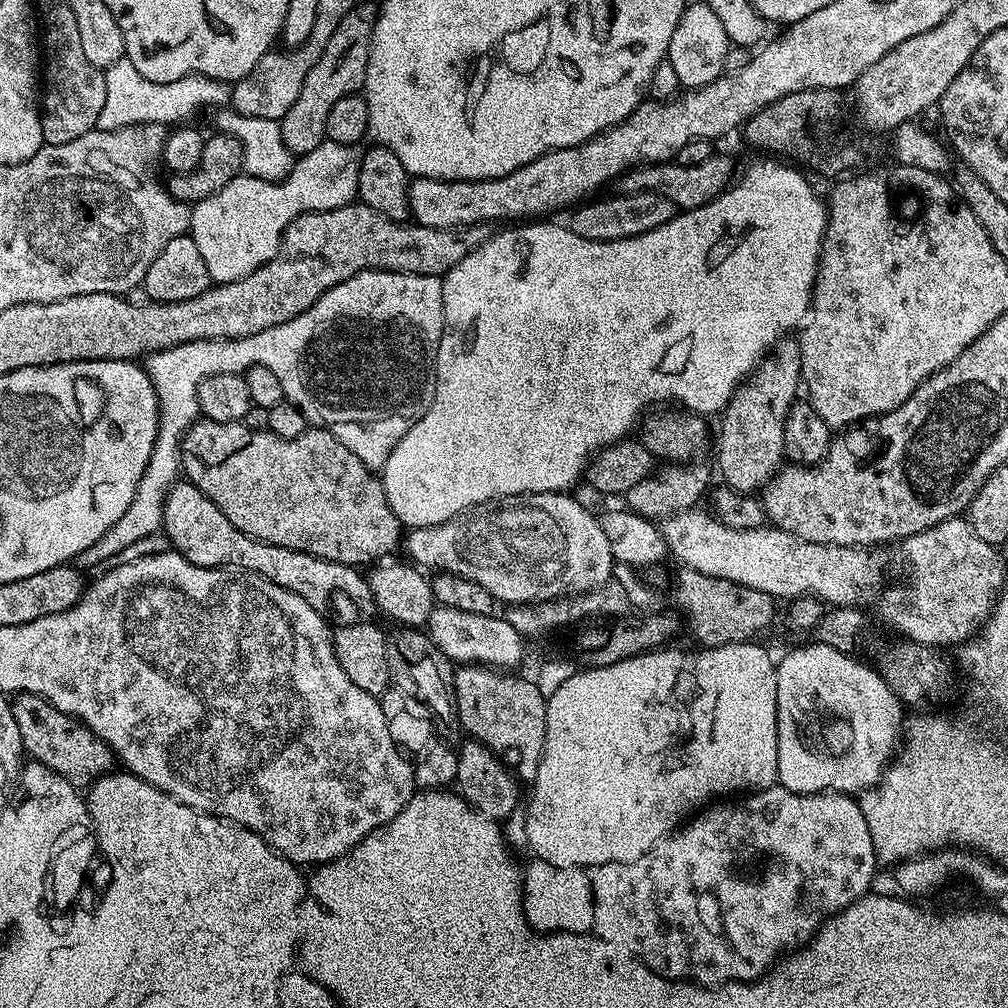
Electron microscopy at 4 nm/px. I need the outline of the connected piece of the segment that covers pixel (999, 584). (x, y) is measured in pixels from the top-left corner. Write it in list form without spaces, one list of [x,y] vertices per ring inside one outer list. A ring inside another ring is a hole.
[[[967,519],[943,520],[918,534],[910,536],[910,542],[899,545],[900,556],[908,564],[908,588],[896,588],[880,600],[880,616],[889,620],[900,631],[901,637],[917,644],[959,646],[972,639],[996,605],[1004,584],[1004,564],[995,547],[973,530]]]

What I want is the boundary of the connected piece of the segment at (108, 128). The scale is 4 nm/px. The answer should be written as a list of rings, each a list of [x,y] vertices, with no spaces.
[[[126,58],[103,69],[106,82],[106,103],[98,114],[96,128],[102,132],[118,132],[127,124],[162,124],[176,126],[188,122],[199,108],[212,108],[215,104],[227,105],[230,88],[223,80],[211,80],[205,76],[187,76],[174,82],[150,82],[142,78],[138,70]]]

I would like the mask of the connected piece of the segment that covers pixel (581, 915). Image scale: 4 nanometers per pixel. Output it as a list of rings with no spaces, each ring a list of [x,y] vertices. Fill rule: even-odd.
[[[533,859],[524,874],[524,917],[539,932],[573,932],[588,928],[588,905],[592,903],[592,882],[582,868],[550,866],[550,862]]]

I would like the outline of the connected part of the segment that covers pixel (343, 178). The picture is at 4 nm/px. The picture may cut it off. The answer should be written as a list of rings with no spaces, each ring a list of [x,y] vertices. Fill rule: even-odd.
[[[325,139],[314,150],[299,157],[282,181],[259,179],[256,176],[241,174],[210,198],[202,199],[194,204],[189,213],[188,234],[201,251],[213,283],[229,284],[240,281],[254,270],[260,269],[277,253],[283,232],[288,228],[289,223],[302,213],[325,212],[351,203],[357,197],[361,158],[362,152],[357,145],[335,143],[333,140]]]

